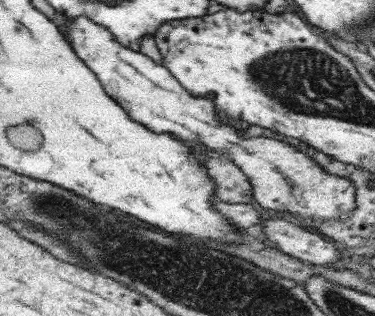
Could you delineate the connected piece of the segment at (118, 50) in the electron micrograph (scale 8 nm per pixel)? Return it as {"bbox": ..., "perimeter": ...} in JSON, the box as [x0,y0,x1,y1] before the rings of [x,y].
{"bbox":[66,17,357,221],"perimeter":[[[87,17],[67,19],[66,23],[66,29],[70,33],[67,38],[70,39],[74,50],[81,55],[91,71],[102,80],[104,87],[107,87],[106,91],[113,96],[114,100],[122,104],[139,123],[151,128],[151,131],[171,133],[190,144],[197,141],[209,149],[229,157],[247,174],[250,184],[253,186],[254,199],[265,209],[288,211],[288,213],[296,213],[296,215],[302,215],[308,219],[320,219],[320,221],[350,219],[352,211],[356,208],[357,195],[357,188],[350,179],[329,173],[319,165],[312,155],[302,152],[297,146],[291,144],[291,141],[271,139],[270,137],[248,138],[245,133],[235,129],[233,125],[229,125],[218,116],[213,97],[204,98],[193,95],[186,87],[183,87],[183,84],[175,76],[171,75],[171,71],[167,67],[163,67],[163,63],[157,65],[151,57],[137,53],[130,47],[125,47],[119,43],[108,27],[97,25]]]}

